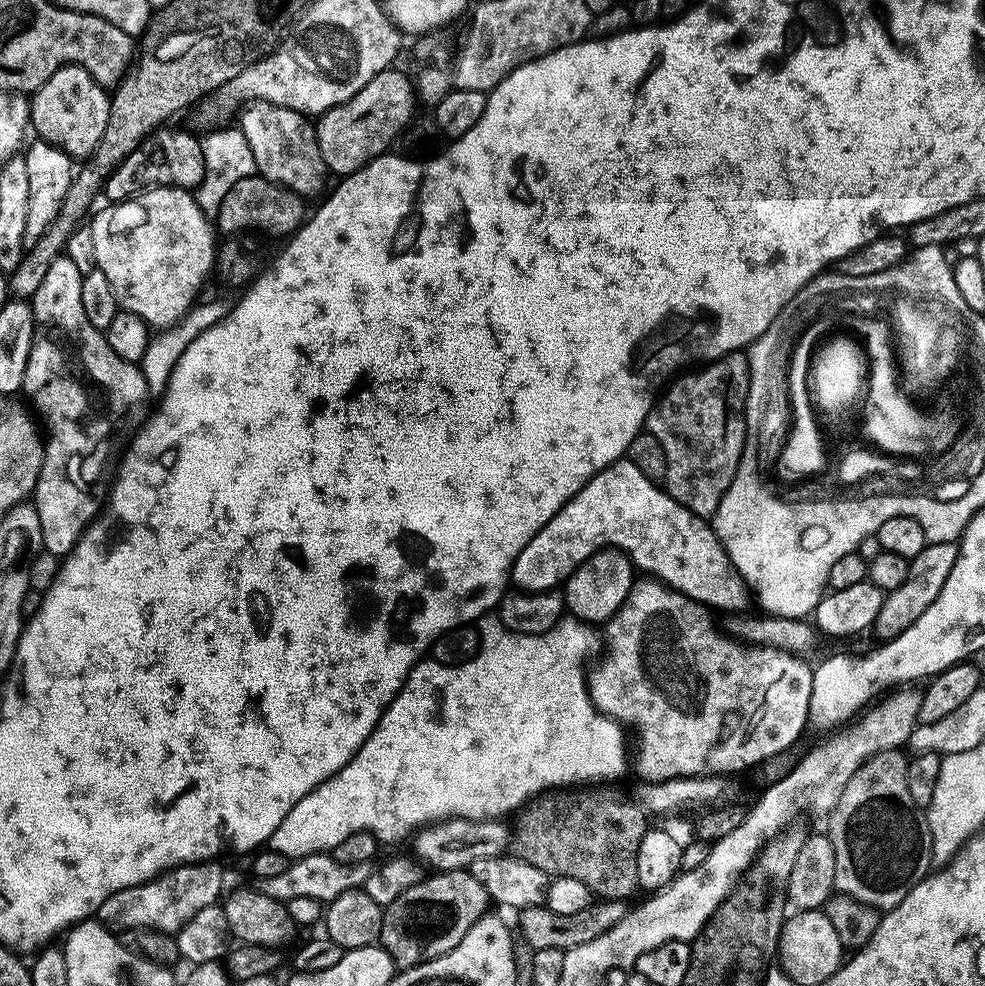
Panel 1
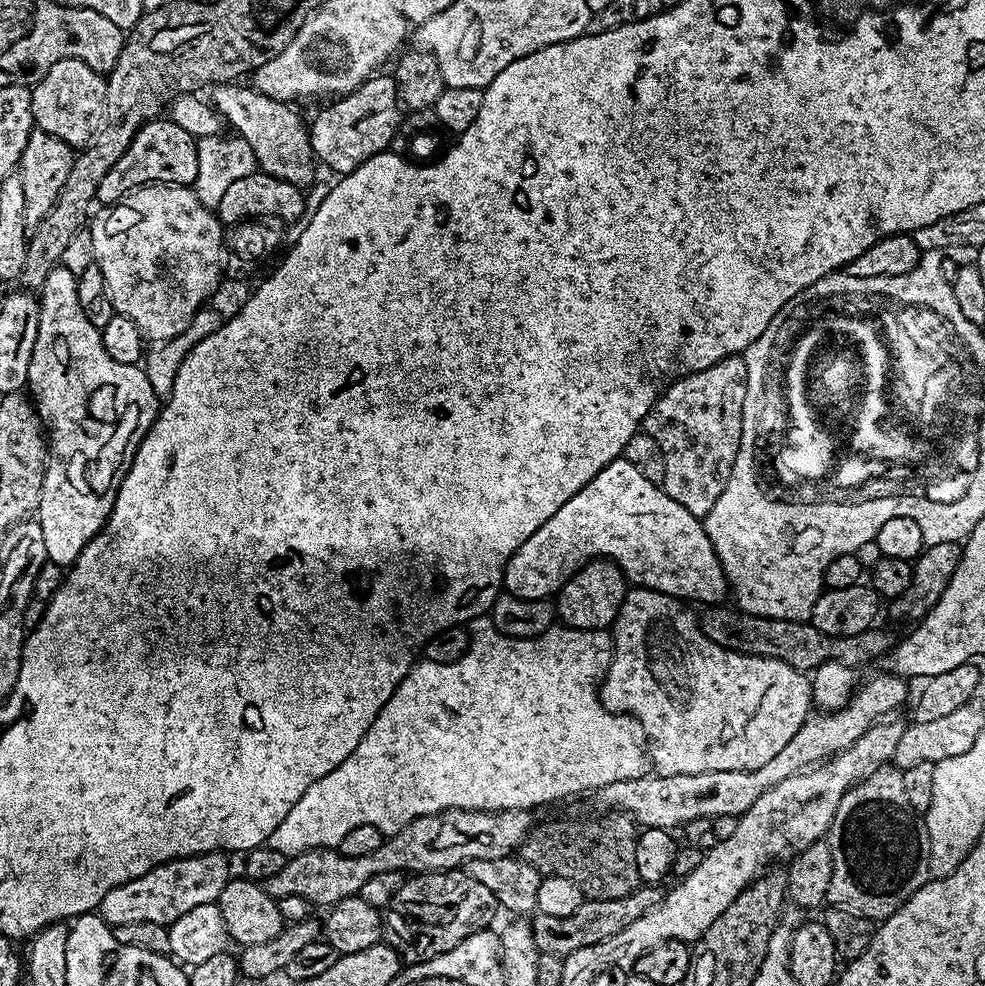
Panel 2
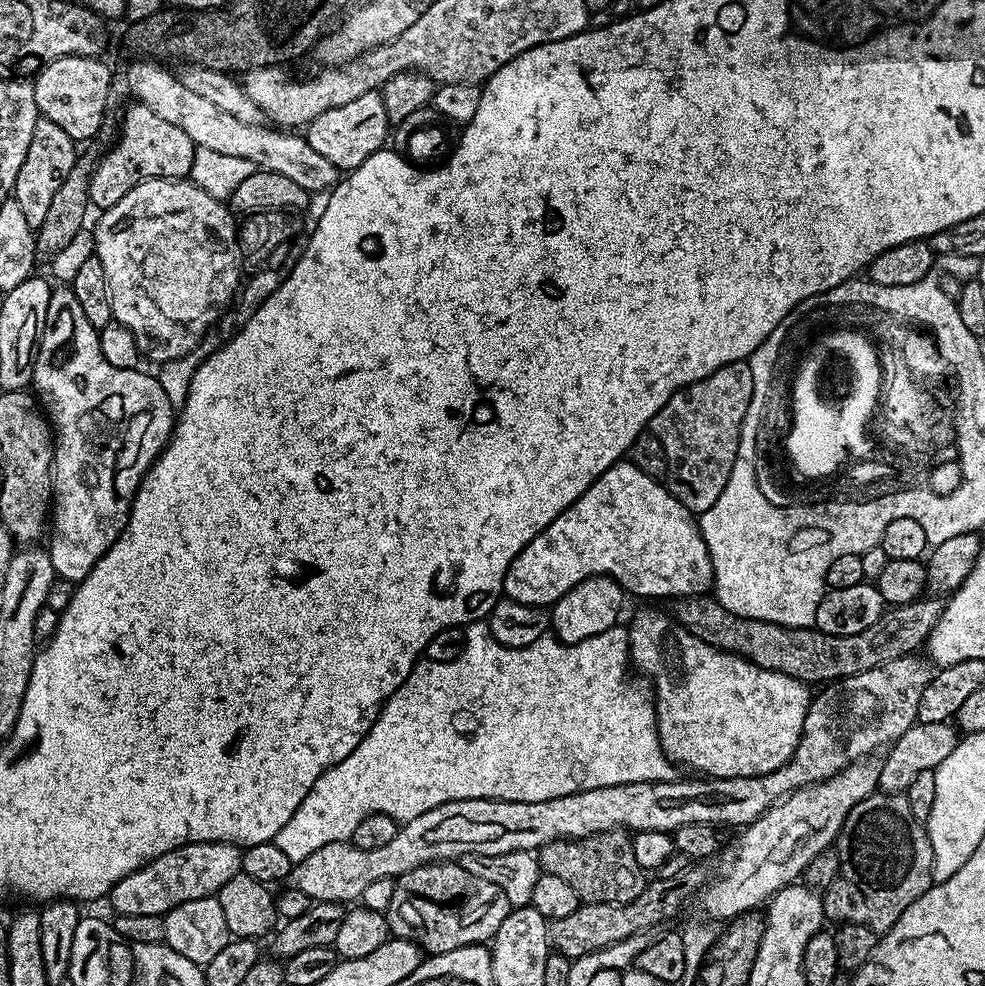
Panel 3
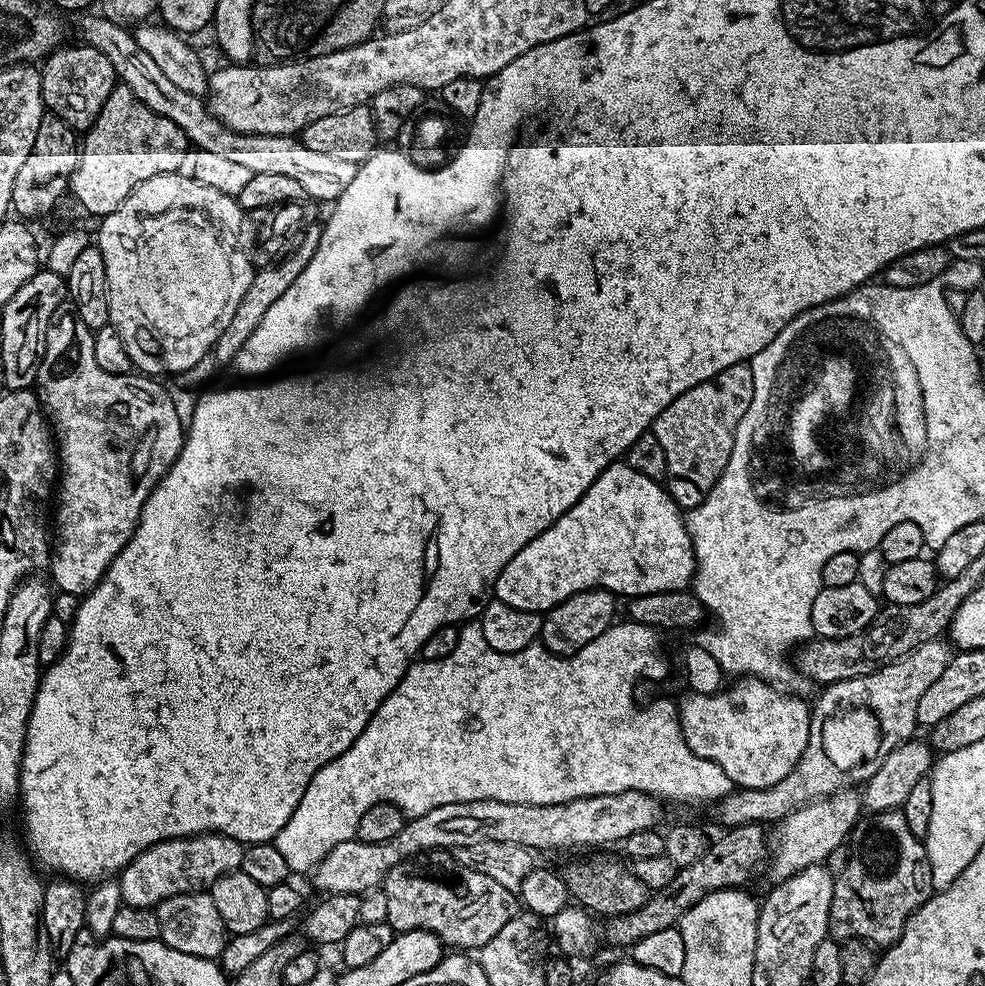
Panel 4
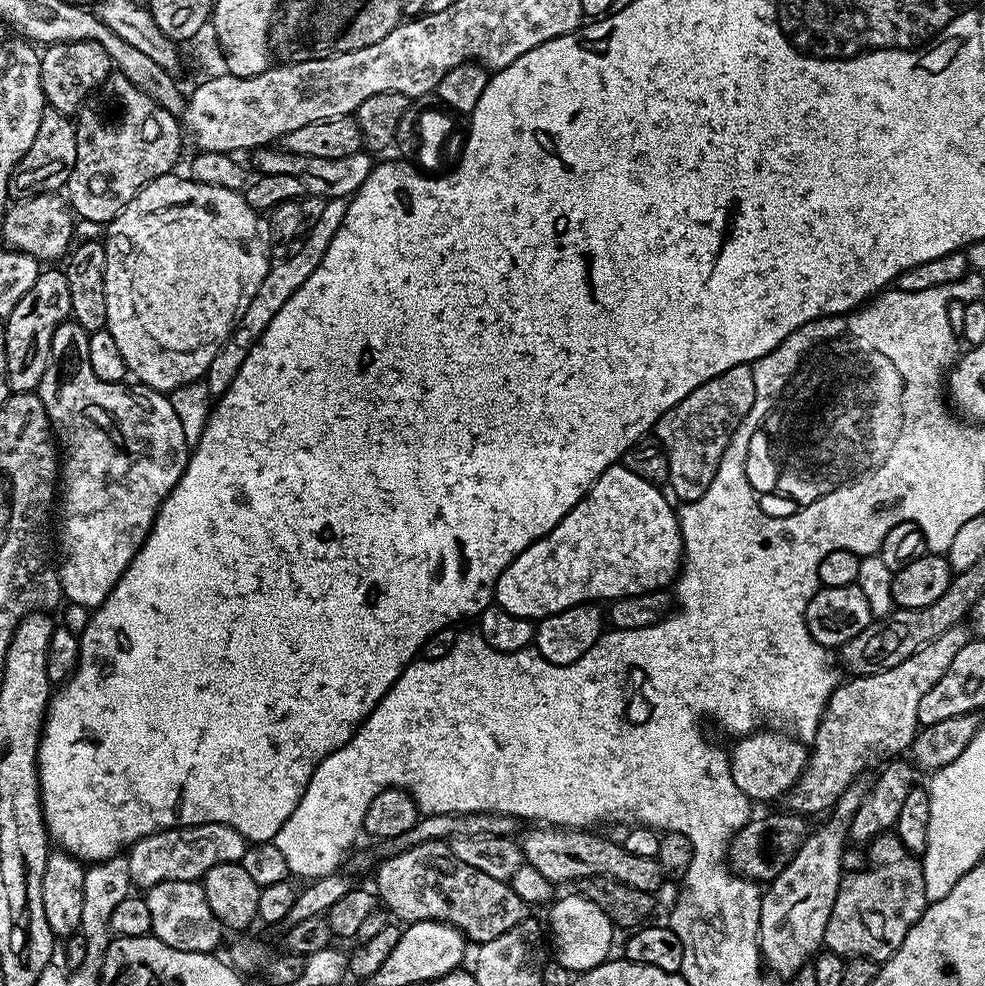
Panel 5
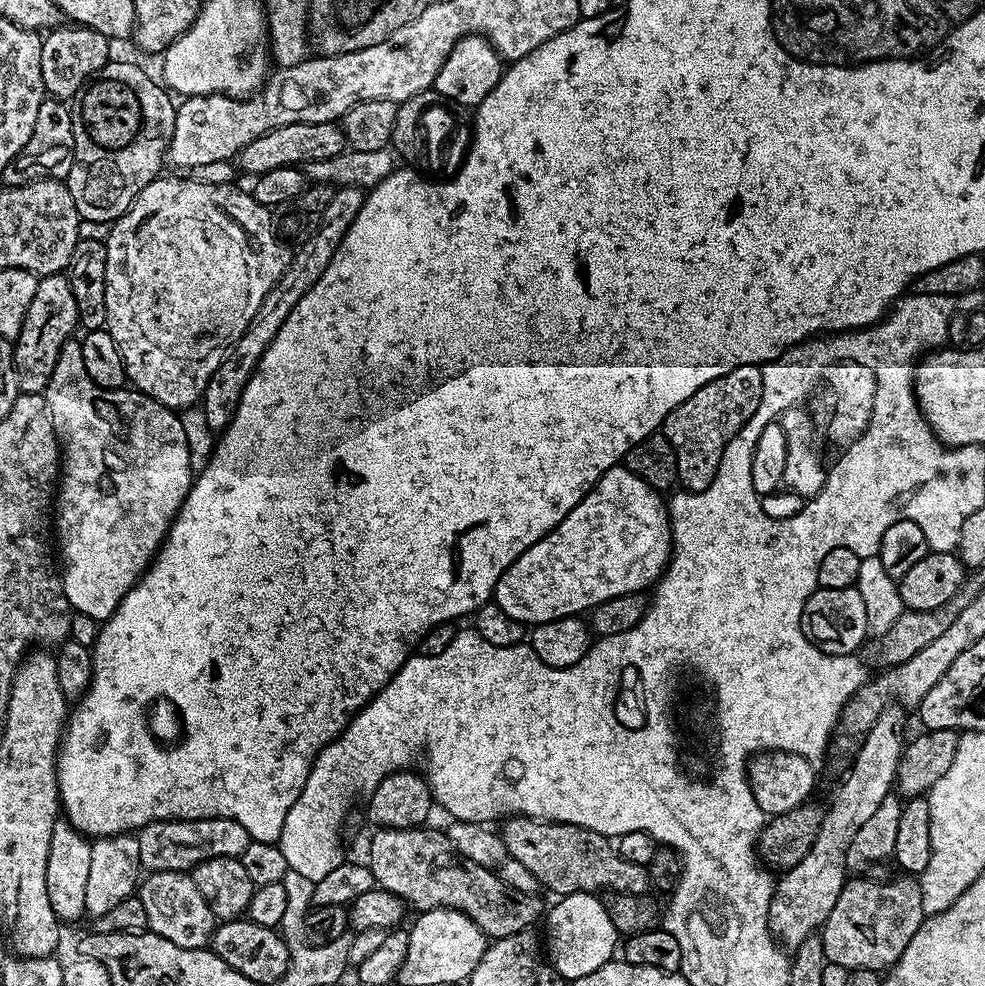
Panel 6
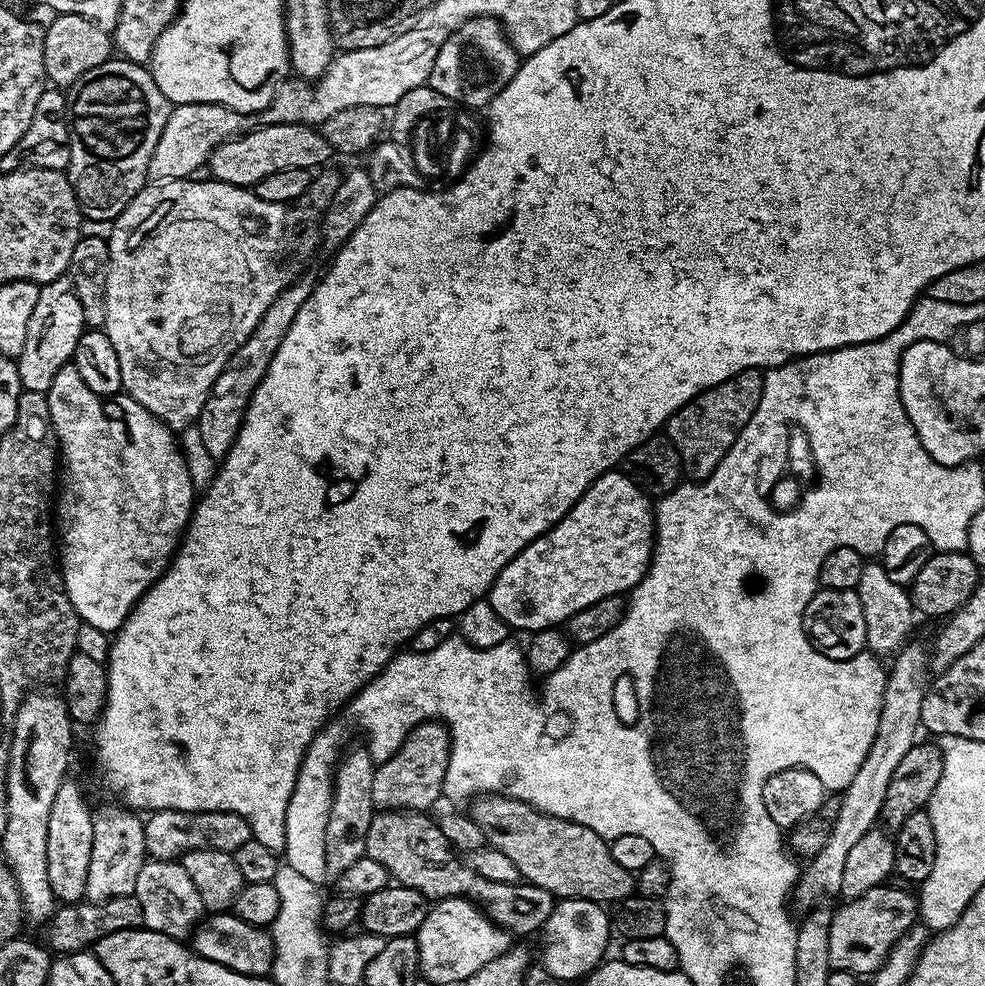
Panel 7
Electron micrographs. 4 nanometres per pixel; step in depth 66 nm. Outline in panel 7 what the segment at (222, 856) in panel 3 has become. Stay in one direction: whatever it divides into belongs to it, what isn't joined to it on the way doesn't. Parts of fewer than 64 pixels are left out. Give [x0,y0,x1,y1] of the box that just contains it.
[144,810,252,860]

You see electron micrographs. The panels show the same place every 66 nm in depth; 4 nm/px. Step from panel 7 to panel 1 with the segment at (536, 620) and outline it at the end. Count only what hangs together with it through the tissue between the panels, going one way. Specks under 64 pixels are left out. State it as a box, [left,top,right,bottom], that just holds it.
[511,463,750,613]

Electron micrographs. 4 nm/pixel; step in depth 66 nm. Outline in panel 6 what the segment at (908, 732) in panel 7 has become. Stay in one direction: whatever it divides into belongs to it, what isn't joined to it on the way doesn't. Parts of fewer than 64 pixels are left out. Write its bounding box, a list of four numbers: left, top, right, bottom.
[768,706,905,950]

